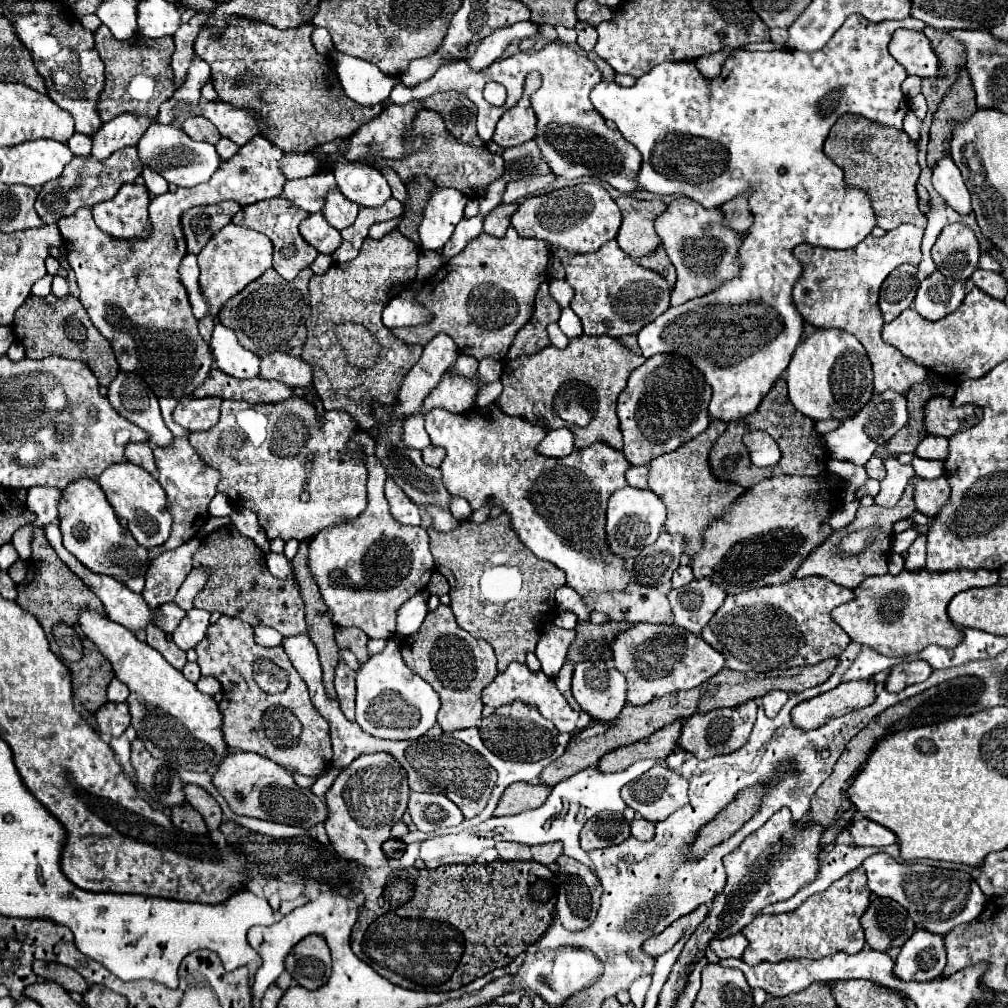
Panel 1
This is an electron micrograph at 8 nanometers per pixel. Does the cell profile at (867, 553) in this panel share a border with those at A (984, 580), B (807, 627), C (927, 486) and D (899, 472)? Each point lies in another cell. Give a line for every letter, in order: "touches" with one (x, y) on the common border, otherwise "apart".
A: touches (866, 578)
B: touches (825, 578)
C: touches (913, 498)
D: touches (894, 503)

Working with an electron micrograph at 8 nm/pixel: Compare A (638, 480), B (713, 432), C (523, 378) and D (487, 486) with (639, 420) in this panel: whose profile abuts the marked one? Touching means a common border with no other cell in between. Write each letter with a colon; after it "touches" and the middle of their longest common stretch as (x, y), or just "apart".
A: touches (639, 465)
B: touches (681, 444)
C: touches (617, 402)
D: touches (626, 458)

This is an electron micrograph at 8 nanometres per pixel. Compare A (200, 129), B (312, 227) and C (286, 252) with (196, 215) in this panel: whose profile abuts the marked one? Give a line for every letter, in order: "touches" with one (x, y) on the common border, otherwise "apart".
A: apart
B: apart
C: touches (234, 213)

